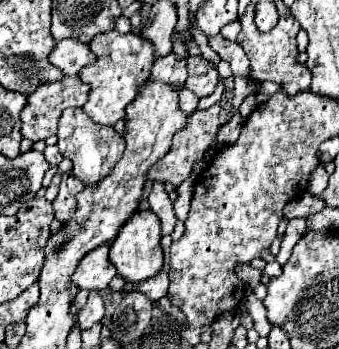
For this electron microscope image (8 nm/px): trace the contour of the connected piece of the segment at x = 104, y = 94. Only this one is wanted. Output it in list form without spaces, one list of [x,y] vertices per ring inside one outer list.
[[[118,31],[96,35],[90,41],[90,49],[96,55],[96,63],[84,67],[78,75],[84,83],[90,85],[88,101],[82,111],[86,111],[86,115],[100,125],[114,125],[118,119],[124,119],[126,105],[136,99],[138,89],[148,81],[154,53],[150,51],[150,43],[146,43],[146,39],[142,39],[140,35],[122,35]]]

